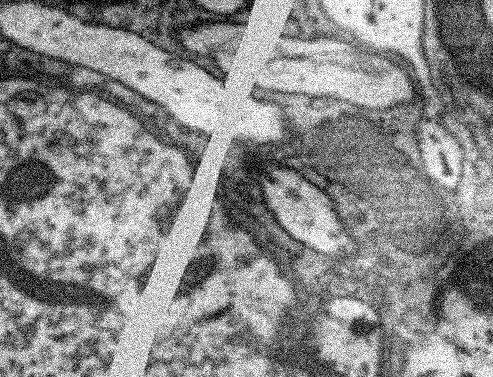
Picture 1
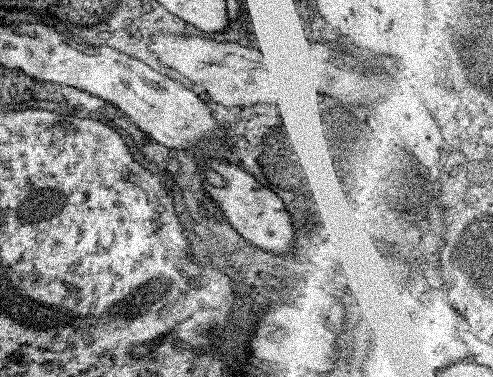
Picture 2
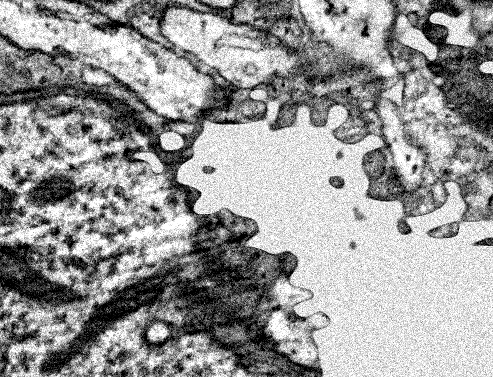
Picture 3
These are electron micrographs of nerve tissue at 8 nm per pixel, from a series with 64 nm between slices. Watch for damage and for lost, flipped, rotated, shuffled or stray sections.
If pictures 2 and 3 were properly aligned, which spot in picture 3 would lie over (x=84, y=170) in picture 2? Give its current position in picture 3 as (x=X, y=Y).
(x=98, y=153)

